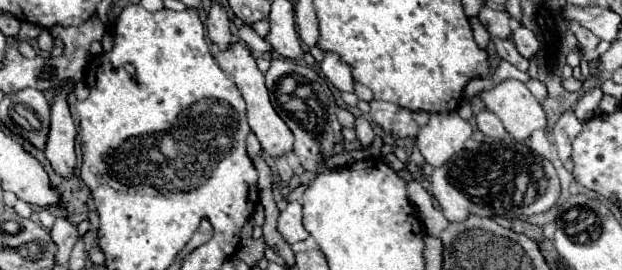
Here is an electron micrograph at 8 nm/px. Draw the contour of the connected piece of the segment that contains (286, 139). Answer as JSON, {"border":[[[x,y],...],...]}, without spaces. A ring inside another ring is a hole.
{"border":[[[235,43],[229,51],[221,51],[215,55],[215,61],[217,65],[231,77],[231,81],[235,83],[235,87],[239,89],[239,93],[243,95],[245,103],[247,103],[247,123],[251,127],[251,131],[255,133],[255,137],[259,139],[261,143],[261,149],[277,159],[277,157],[283,157],[283,155],[289,155],[293,151],[293,133],[291,129],[285,125],[285,121],[275,113],[271,101],[269,101],[269,93],[265,89],[265,83],[263,83],[263,75],[259,73],[257,65],[255,65],[255,59],[251,55],[251,51],[247,47],[243,47],[241,43]]]}

